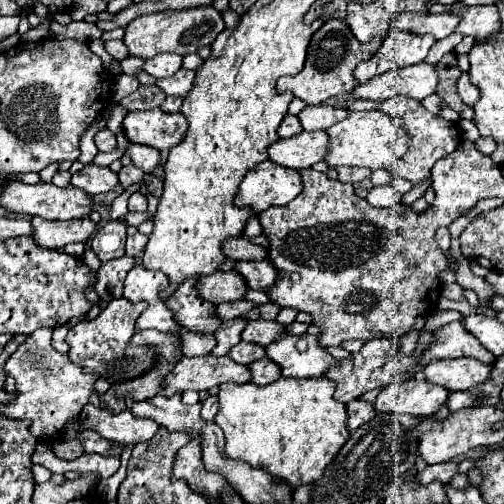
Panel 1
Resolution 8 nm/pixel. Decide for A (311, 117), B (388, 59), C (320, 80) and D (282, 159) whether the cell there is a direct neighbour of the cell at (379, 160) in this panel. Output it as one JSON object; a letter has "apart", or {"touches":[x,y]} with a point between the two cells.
{"A":{"touches":[338,121]},"B":"apart","C":"apart","D":{"touches":[327,144]}}

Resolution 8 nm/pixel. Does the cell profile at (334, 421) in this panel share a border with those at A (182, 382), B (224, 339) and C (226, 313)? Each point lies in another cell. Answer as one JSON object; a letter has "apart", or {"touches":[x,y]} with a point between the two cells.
{"A":{"touches":[235,381]},"B":"apart","C":"apart"}

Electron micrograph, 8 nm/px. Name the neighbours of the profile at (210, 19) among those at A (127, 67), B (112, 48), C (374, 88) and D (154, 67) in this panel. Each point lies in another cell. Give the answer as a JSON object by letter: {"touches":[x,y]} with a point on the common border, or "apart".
{"A":{"touches":[137,56]},"B":{"touches":[126,46]},"C":"apart","D":{"touches":[164,52]}}

